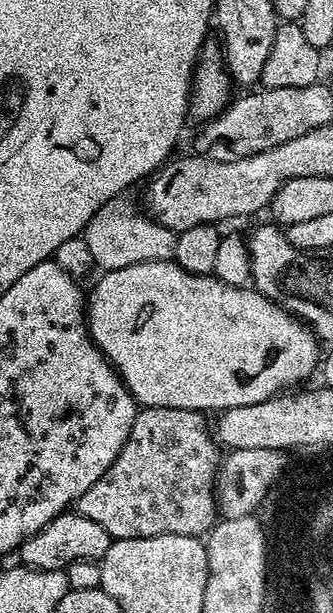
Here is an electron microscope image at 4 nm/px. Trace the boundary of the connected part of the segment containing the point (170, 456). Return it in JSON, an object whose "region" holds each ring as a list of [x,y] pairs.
{"region":[[[142,407],[132,425],[128,441],[120,449],[116,461],[78,499],[77,514],[96,521],[108,529],[111,540],[143,539],[161,535],[192,535],[202,537],[214,526],[220,515],[220,504],[216,498],[216,480],[220,466],[219,444],[215,436],[206,428],[207,416],[192,409],[172,409],[171,407]]]}

